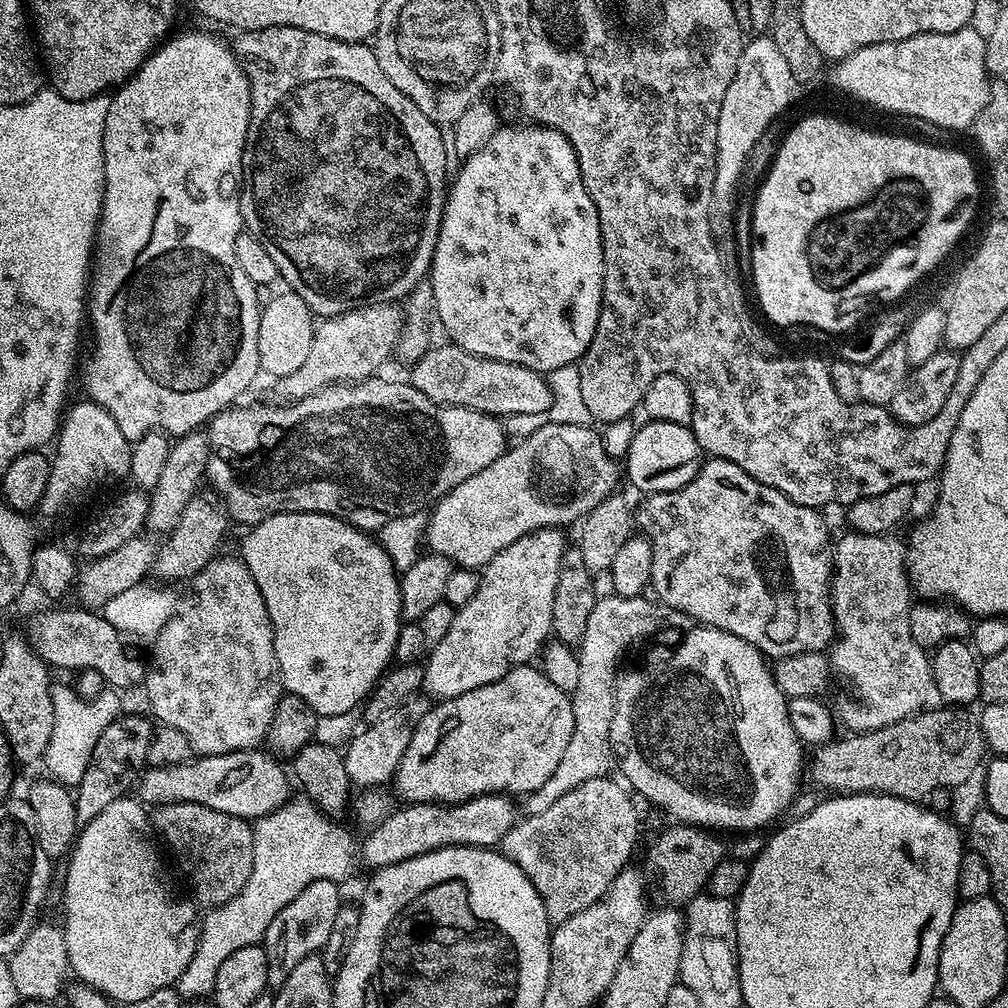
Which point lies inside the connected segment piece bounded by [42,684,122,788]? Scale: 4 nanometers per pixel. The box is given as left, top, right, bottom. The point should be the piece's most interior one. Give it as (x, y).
(78, 722)

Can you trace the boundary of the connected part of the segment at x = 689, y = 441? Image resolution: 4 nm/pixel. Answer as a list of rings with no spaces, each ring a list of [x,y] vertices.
[[[648,420],[637,427],[633,441],[630,442],[626,462],[626,480],[631,487],[642,494],[673,492],[696,477],[702,463],[702,453],[700,443],[694,438],[689,425]]]

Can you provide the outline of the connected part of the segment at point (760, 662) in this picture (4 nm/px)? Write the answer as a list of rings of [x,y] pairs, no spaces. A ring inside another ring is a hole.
[[[696,626],[683,633],[684,641],[659,664],[652,660],[633,672],[619,677],[616,682],[616,705],[614,718],[610,722],[610,746],[615,763],[620,764],[619,775],[630,785],[637,797],[645,796],[652,804],[657,804],[664,812],[669,812],[673,821],[681,824],[695,824],[698,828],[724,832],[752,832],[755,828],[764,828],[767,824],[775,825],[780,815],[792,804],[796,791],[800,788],[800,772],[806,768],[805,745],[794,732],[788,717],[789,697],[778,686],[773,669],[763,652],[759,652],[750,642],[738,638],[721,628]]]

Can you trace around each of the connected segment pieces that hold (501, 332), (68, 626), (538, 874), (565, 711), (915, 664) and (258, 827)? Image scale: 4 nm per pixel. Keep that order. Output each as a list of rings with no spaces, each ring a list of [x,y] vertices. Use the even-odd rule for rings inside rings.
[[[535,122],[523,123],[517,128],[499,128],[490,138],[490,142],[486,142],[486,146],[482,146],[474,154],[463,157],[461,164],[464,165],[457,172],[455,169],[446,192],[444,217],[440,223],[440,233],[430,269],[431,307],[434,309],[435,319],[436,316],[440,319],[440,324],[448,335],[445,337],[462,350],[482,358],[494,358],[498,362],[514,362],[518,366],[526,366],[535,372],[547,374],[567,364],[576,364],[594,338],[604,289],[602,230],[594,198],[590,198],[582,182],[574,146],[570,146],[568,139],[558,130],[545,128]]]
[[[78,606],[72,610],[58,608],[44,610],[28,622],[25,637],[44,663],[53,669],[81,672],[92,669],[103,676],[105,683],[116,690],[136,687],[146,675],[146,666],[130,658],[122,644],[123,637],[117,629],[106,622],[101,613]]]
[[[606,775],[590,778],[590,782],[582,782],[578,790],[570,790],[570,794],[558,798],[558,802],[550,806],[550,810],[517,819],[516,825],[504,836],[504,855],[509,856],[520,867],[526,878],[530,878],[553,925],[566,922],[566,918],[574,918],[578,910],[586,910],[586,906],[598,902],[608,891],[616,875],[623,868],[629,867],[631,860],[628,859],[631,858],[632,851],[636,848],[636,839],[640,836],[640,816],[636,813],[637,801],[633,793],[619,779],[612,779],[611,775]]]
[[[521,666],[512,668],[504,677],[497,681],[490,682],[489,685],[478,686],[477,689],[470,690],[458,697],[452,697],[449,700],[441,700],[425,714],[421,720],[415,721],[410,738],[410,746],[406,746],[406,754],[402,754],[402,762],[398,766],[394,777],[396,784],[395,795],[401,796],[401,801],[408,804],[461,804],[475,796],[494,796],[497,794],[527,794],[538,790],[550,774],[554,774],[554,769],[558,766],[562,753],[566,751],[566,746],[570,743],[570,734],[574,734],[574,710],[572,709],[572,697],[554,686],[539,667]]]
[[[845,531],[845,536],[841,540],[837,539],[834,544],[834,555],[832,558],[832,583],[830,585],[830,599],[832,602],[832,619],[836,622],[836,635],[830,649],[830,661],[835,675],[841,676],[846,683],[852,684],[852,692],[860,700],[852,700],[849,704],[844,704],[838,710],[839,719],[844,719],[844,724],[849,733],[873,732],[879,728],[884,728],[888,724],[896,724],[900,720],[909,719],[913,714],[921,711],[928,700],[928,692],[933,691],[932,686],[932,665],[929,653],[914,638],[910,630],[910,610],[914,603],[914,589],[908,579],[908,569],[906,567],[906,544],[903,539],[895,540],[895,535],[885,534],[882,536],[871,536],[861,532]]]
[[[307,798],[289,799],[287,804],[282,805],[278,810],[261,816],[255,821],[252,833],[254,834],[254,870],[250,870],[250,878],[246,878],[246,886],[230,902],[226,902],[217,908],[209,908],[203,913],[199,921],[200,941],[194,950],[194,958],[190,958],[190,966],[182,970],[182,974],[174,985],[177,994],[183,1001],[196,1000],[199,996],[211,997],[214,990],[214,982],[218,978],[218,966],[234,954],[234,950],[242,950],[246,946],[260,944],[266,934],[266,926],[274,922],[274,917],[282,906],[294,902],[310,882],[319,880],[334,880],[344,882],[344,879],[355,870],[358,865],[358,848],[348,837],[344,828],[339,828],[339,823],[333,822],[325,816],[311,800]]]

